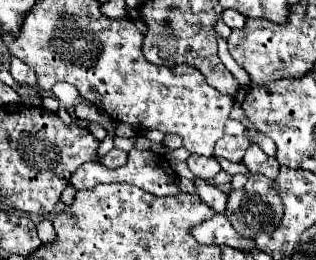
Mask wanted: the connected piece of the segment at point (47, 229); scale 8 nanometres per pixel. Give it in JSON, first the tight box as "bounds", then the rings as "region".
{"bounds":[37,220,56,244],"region":[[[44,220],[40,222],[37,226],[37,234],[43,244],[47,244],[48,242],[52,242],[56,233],[53,228],[52,222],[48,220]]]}

